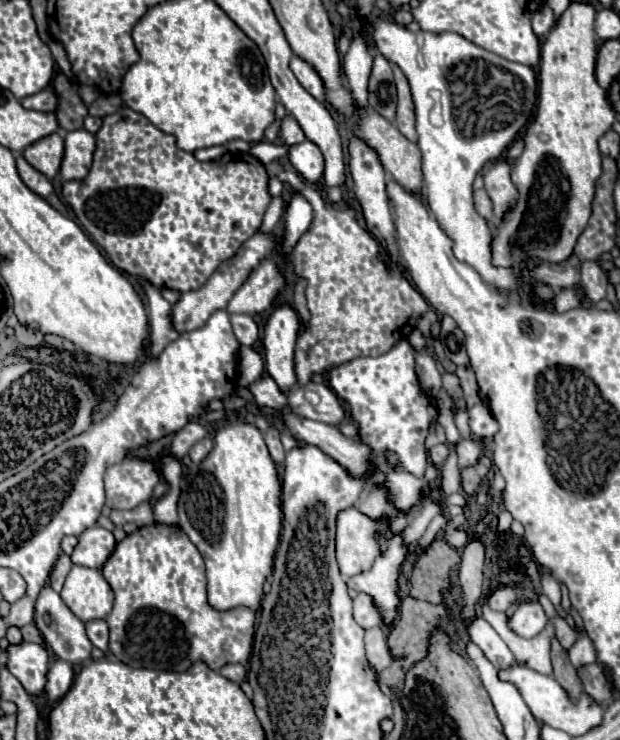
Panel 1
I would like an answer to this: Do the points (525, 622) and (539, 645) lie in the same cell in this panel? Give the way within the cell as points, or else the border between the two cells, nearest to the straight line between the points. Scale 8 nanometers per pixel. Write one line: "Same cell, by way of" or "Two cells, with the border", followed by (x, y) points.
Two cells, with the border (508, 619), (510, 628), (518, 636), (527, 639), (534, 638), (534, 636), (540, 634), (548, 623)

